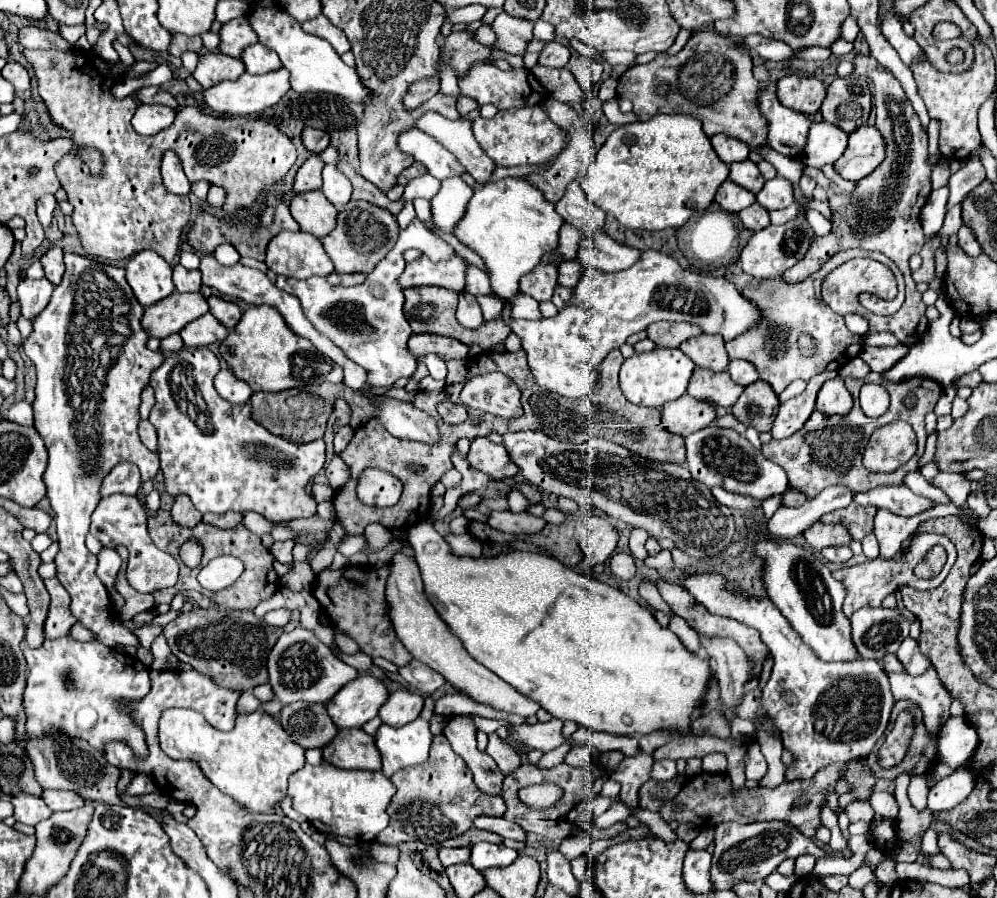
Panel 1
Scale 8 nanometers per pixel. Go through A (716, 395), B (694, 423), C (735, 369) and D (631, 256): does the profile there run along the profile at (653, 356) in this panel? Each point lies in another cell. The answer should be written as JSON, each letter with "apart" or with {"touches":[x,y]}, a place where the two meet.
{"A":{"touches":[689,378]},"B":{"touches":[673,400]},"C":"apart","D":"apart"}

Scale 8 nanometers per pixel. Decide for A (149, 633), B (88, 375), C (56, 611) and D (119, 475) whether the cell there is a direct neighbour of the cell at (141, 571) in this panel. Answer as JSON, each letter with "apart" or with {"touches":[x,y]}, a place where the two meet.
{"A":"apart","B":{"touches":[92,514]},"C":"apart","D":{"touches":[119,493]}}

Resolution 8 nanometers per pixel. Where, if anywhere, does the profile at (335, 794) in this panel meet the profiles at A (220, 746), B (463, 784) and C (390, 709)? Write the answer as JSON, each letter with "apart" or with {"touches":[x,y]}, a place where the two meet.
{"A":{"touches":[289,776]},"B":{"touches":[386,808]},"C":"apart"}

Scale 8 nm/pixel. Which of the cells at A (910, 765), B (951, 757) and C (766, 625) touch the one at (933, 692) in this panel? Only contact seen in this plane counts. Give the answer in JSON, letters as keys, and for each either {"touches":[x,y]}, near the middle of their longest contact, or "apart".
{"A":{"touches":[920,712]},"B":{"touches":[940,727]},"C":{"touches":[890,688]}}

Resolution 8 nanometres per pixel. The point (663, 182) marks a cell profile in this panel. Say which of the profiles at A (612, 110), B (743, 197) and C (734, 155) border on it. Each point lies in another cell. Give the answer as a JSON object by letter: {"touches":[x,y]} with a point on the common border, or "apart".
{"A":{"touches":[628,123]},"B":{"touches":[718,188]},"C":{"touches":[717,154]}}

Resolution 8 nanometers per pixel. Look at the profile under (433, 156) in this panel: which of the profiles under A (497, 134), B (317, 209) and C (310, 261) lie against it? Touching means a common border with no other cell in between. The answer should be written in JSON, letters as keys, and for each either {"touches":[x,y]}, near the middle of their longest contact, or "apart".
{"A":"apart","B":"apart","C":"apart"}

